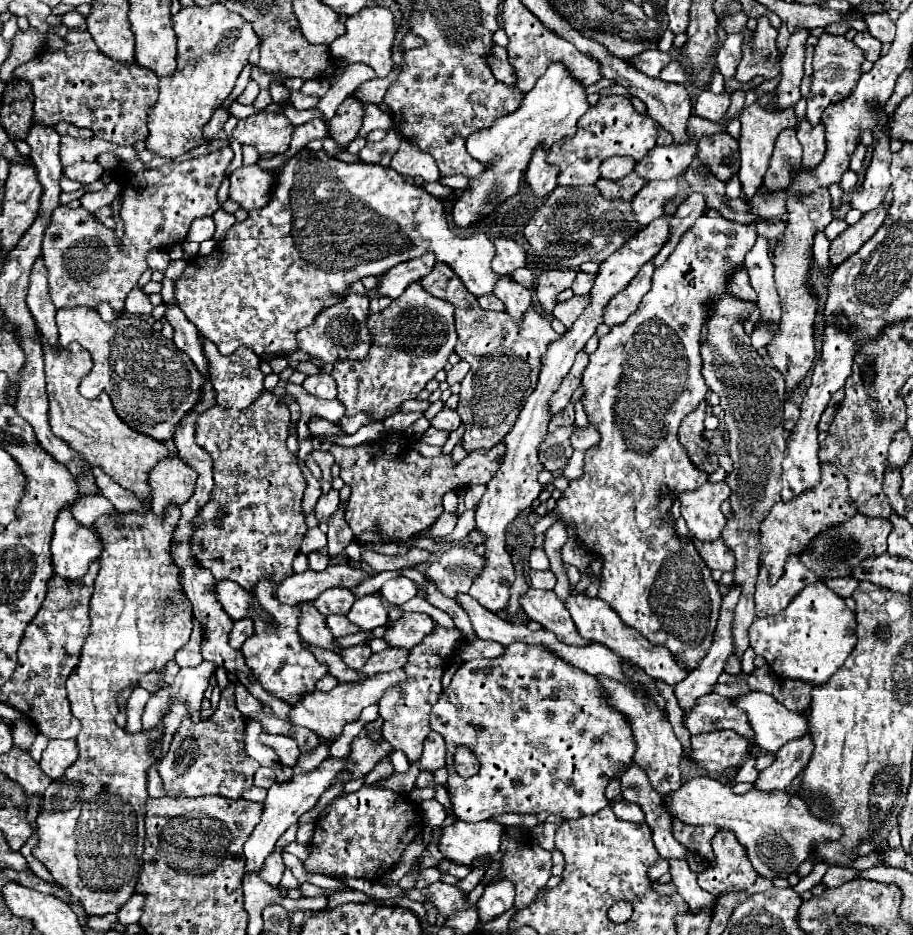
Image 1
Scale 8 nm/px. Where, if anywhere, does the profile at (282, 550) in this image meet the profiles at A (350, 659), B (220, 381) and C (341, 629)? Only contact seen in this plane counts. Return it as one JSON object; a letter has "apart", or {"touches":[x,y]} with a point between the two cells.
{"A":"apart","B":{"touches":[242,408]},"C":"apart"}

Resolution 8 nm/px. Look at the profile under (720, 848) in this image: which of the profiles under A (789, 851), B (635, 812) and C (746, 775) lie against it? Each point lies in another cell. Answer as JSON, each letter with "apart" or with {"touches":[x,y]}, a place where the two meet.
{"A":{"touches":[743,846]},"B":"apart","C":"apart"}

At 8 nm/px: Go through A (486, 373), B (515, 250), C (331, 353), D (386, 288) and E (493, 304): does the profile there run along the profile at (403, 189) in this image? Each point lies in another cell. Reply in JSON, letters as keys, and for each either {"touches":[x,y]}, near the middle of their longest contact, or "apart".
{"A":{"touches":[459,277]},"B":{"touches":[493,257]},"C":{"touches":[316,318]},"D":{"touches":[410,259]},"E":{"touches":[484,294]}}

